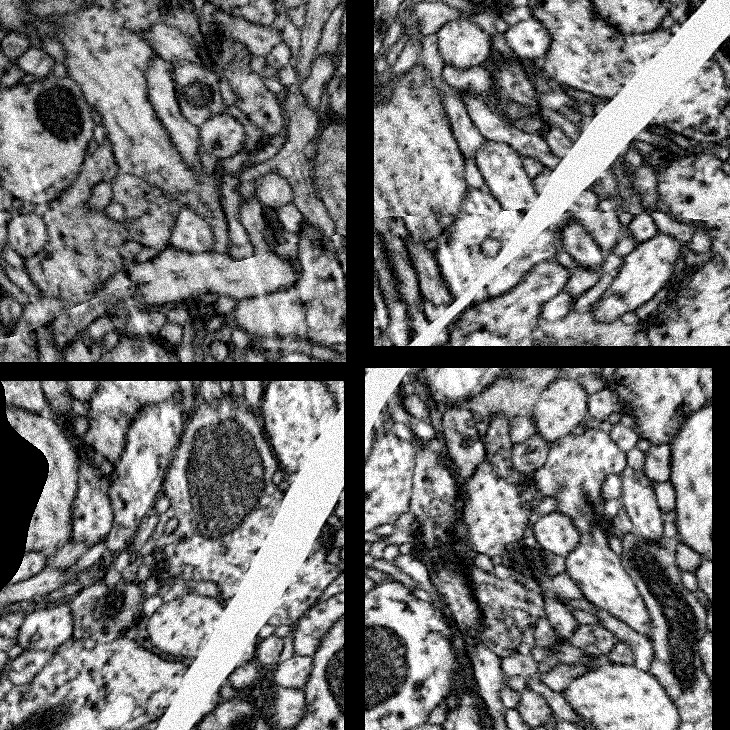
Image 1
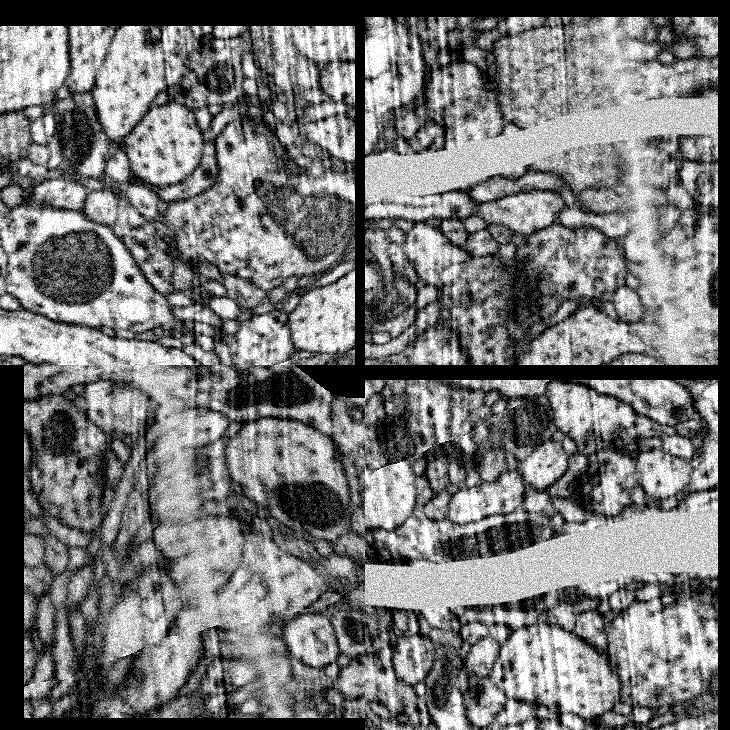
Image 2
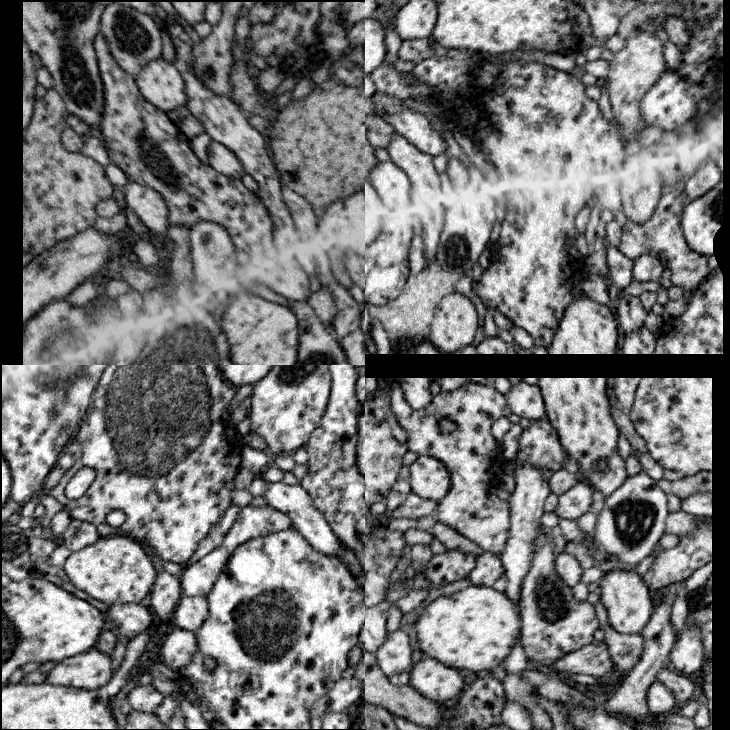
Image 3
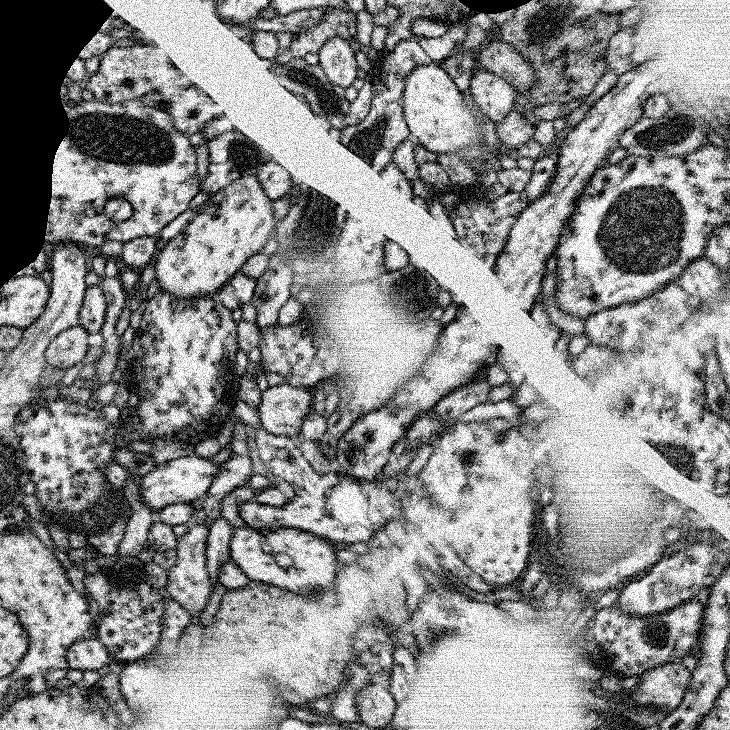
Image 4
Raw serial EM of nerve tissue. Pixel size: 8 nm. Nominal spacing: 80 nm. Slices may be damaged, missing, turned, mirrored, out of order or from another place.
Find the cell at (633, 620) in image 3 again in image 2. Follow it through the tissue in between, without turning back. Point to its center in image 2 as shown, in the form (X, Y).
(411, 659)

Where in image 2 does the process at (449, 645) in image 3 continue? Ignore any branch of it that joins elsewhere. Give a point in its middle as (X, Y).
(382, 491)

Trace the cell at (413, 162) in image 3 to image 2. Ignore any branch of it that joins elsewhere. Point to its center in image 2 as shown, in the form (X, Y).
(524, 214)

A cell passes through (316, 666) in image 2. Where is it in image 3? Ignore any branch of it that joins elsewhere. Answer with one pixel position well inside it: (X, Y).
(163, 86)

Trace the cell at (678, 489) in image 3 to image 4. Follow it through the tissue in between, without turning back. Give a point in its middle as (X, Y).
(138, 72)

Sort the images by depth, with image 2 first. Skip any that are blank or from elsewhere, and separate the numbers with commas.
2, 4, 1, 3

